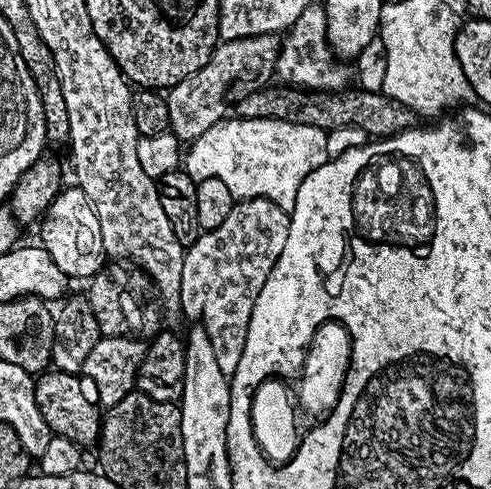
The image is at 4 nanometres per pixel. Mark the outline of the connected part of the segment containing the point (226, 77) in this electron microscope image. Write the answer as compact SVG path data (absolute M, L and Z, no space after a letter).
M278 34L222 40L209 57L209 61L205 61L205 65L201 65L201 69L197 69L197 73L185 77L185 81L181 81L166 92L169 105L169 131L180 141L192 141L201 137L210 126L223 120L239 96L246 95L249 89L264 86L270 80L267 78L275 75L275 63L279 59L280 46L281 39Z

